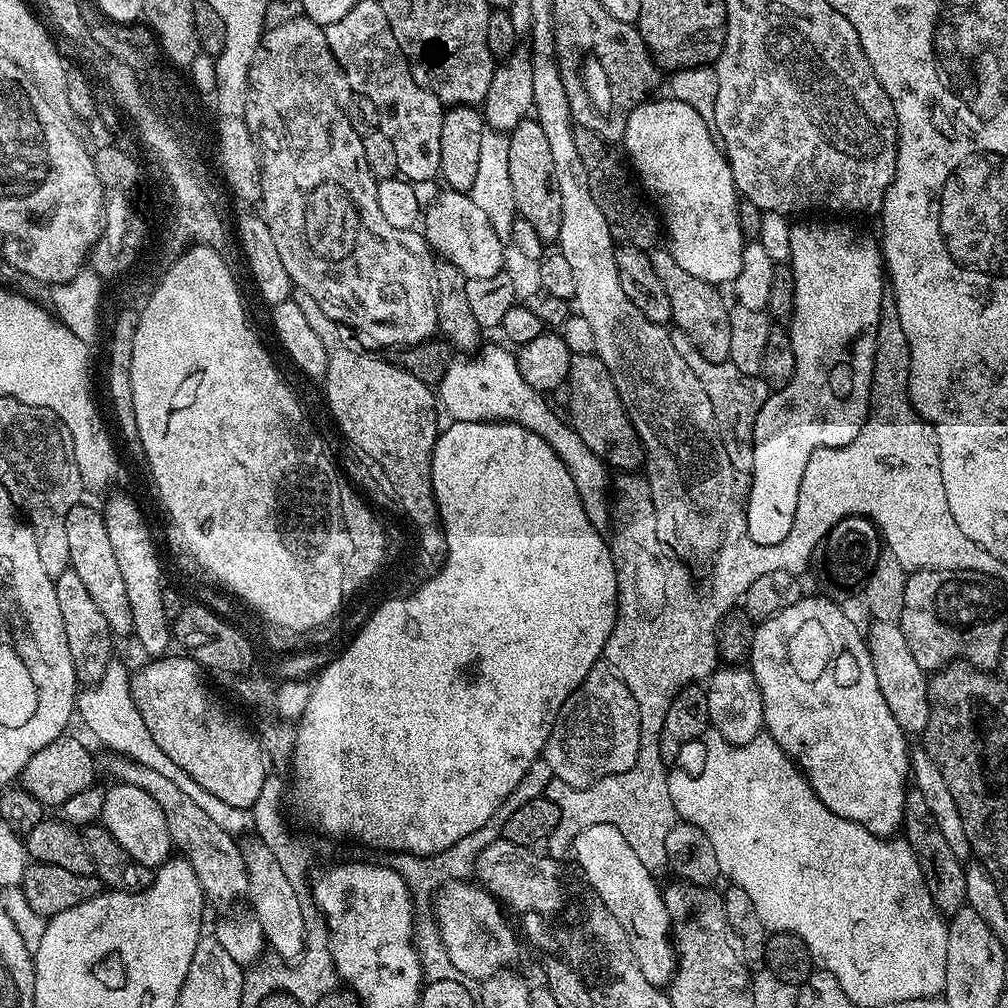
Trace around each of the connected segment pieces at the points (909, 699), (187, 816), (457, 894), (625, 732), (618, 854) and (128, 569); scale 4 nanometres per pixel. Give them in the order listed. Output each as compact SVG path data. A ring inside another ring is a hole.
M875 621L871 625L872 629L867 629L866 639L868 642L868 652L874 662L874 674L878 674L878 690L882 690L882 698L886 698L886 706L890 706L890 714L894 714L894 722L906 734L923 733L928 719L930 718L930 702L928 701L928 681L929 677L914 662L914 654L910 654L910 646L906 646L906 634L902 634L900 625L897 622Z
M127 758L119 762L121 764L116 768L119 779L148 792L165 812L172 843L194 866L194 874L198 874L198 882L205 897L220 906L232 903L238 896L243 897L247 890L247 865L243 849L237 844L239 841L210 818L207 807L197 797L174 786L166 774L160 774L146 764L137 764Z
M451 880L435 893L435 900L436 924L440 927L444 952L448 955L449 962L461 972L457 972L461 977L483 982L512 966L516 960L517 933L514 928L512 933L512 928L504 917L505 909L501 901L491 892L472 882Z
M598 662L586 674L579 688L569 691L566 702L560 707L560 713L552 724L552 733L542 757L550 764L555 779L575 788L585 788L607 776L622 774L634 766L638 750L642 747L640 732L642 736L638 702L634 702L634 694L630 694L628 687L607 663Z
M591 824L576 833L570 851L576 855L576 864L584 871L589 886L596 891L595 899L611 916L618 918L622 930L626 930L630 950L634 950L634 958L638 958L638 966L646 982L667 985L676 972L676 950L670 935L664 893L661 885L656 885L644 857L636 853L636 845L624 837L618 826Z
M120 492L102 504L106 535L110 538L110 547L114 549L114 559L118 561L120 572L124 572L126 594L130 601L132 632L136 640L152 658L159 658L169 651L168 640L173 639L171 628L164 624L164 608L160 608L160 572L156 572L156 556L152 556L152 544L148 544L148 523L140 513L140 508Z

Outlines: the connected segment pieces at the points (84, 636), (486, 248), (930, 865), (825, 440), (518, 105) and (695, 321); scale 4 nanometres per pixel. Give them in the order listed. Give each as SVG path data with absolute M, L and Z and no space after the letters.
M68 567L62 574L54 577L56 581L56 593L58 594L58 607L62 614L62 626L66 626L66 646L70 646L70 658L74 662L76 679L81 685L91 686L102 678L106 672L106 666L113 661L112 639L114 633L112 627L102 618L98 605L90 598L89 591L82 583L82 578Z
M443 190L422 212L422 235L437 257L449 260L468 279L492 278L505 267L501 233L486 218L471 195L459 190Z
M909 787L904 799L904 822L902 825L903 839L914 850L918 858L918 866L922 870L922 878L926 882L926 890L930 890L930 898L934 898L936 908L945 917L951 918L958 909L966 904L966 874L965 865L950 850L945 835L938 827L934 814L930 811L930 805L926 798L922 798L922 790Z
M792 224L790 230L790 254L792 273L794 274L794 310L792 318L787 325L788 337L794 346L794 358L796 359L796 369L790 378L790 382L785 388L775 389L758 410L758 418L754 422L754 466L750 473L752 485L748 488L748 513L744 520L746 531L755 544L770 545L781 544L790 532L790 526L794 522L796 506L800 501L800 486L802 484L802 474L806 470L806 462L810 460L810 454L818 448L827 448L837 443L836 436L840 438L851 438L860 432L860 427L864 425L864 420L868 416L868 403L872 393L872 371L876 361L876 339L878 338L878 322L880 321L880 307L882 306L882 294L886 290L886 265L882 255L881 245L875 235L867 236L864 232L859 232L856 228L851 228L848 224Z
M535 19L528 28L516 34L510 52L493 63L490 82L486 82L486 90L482 90L475 104L485 121L497 132L511 133L512 128L518 126L518 122L522 122L533 111L538 71L538 66L534 64L534 48L540 44L540 28L541 21Z
M657 246L651 249L650 255L654 274L658 274L662 287L670 297L672 324L700 351L702 358L719 364L725 363L730 354L730 318L729 305L724 304L723 298L720 297L721 289L717 285L702 282L702 278L694 278L694 274L682 270L682 266L674 262L667 247Z

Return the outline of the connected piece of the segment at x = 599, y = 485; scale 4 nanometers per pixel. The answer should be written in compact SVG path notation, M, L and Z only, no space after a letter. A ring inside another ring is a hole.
M486 344L471 354L457 355L448 363L448 369L444 371L444 377L438 385L438 400L443 411L445 408L452 415L453 421L486 420L521 424L526 430L538 434L538 438L542 438L546 446L550 446L550 450L554 450L554 454L562 458L562 466L570 470L570 478L574 478L574 486L578 490L578 498L582 498L582 510L586 510L590 526L594 526L594 530L601 534L607 533L612 524L608 465L602 457L594 454L594 450L590 450L590 446L586 446L586 442L582 442L578 430L574 430L561 413L560 417L548 405L549 397L534 390L534 386L530 386L530 382L522 378L515 355L507 347L504 349L496 344Z

